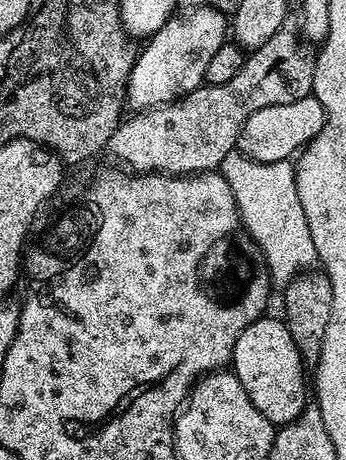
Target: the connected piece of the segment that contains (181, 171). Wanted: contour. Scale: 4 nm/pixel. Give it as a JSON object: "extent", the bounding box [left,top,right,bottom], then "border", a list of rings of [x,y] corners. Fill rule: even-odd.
{"extent":[106,25,316,175],"border":[[[285,25],[266,41],[266,45],[255,48],[245,58],[238,77],[226,81],[226,85],[201,85],[173,103],[163,103],[160,107],[151,107],[149,111],[133,114],[133,119],[125,118],[110,137],[106,151],[114,158],[121,159],[125,168],[136,173],[167,173],[170,175],[198,175],[202,171],[216,171],[220,162],[231,151],[237,150],[236,142],[239,130],[252,113],[267,106],[282,106],[297,102],[312,94],[316,56],[313,48],[298,34],[295,26]]]}

